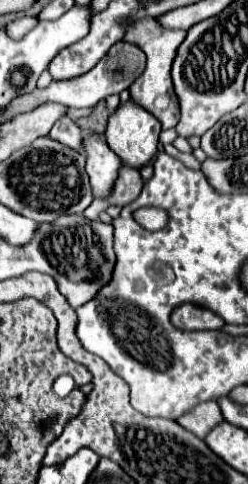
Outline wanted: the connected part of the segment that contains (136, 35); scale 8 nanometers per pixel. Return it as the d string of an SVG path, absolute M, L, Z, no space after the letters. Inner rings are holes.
M140 18L132 20L132 24L126 28L126 34L122 40L138 46L146 54L146 68L144 74L140 74L134 84L130 86L130 96L136 104L146 108L150 114L154 114L162 128L174 128L180 120L180 108L178 108L178 98L172 88L172 78L170 78L170 66L174 62L178 46L184 42L186 32L184 30L162 30L160 22L156 18Z

